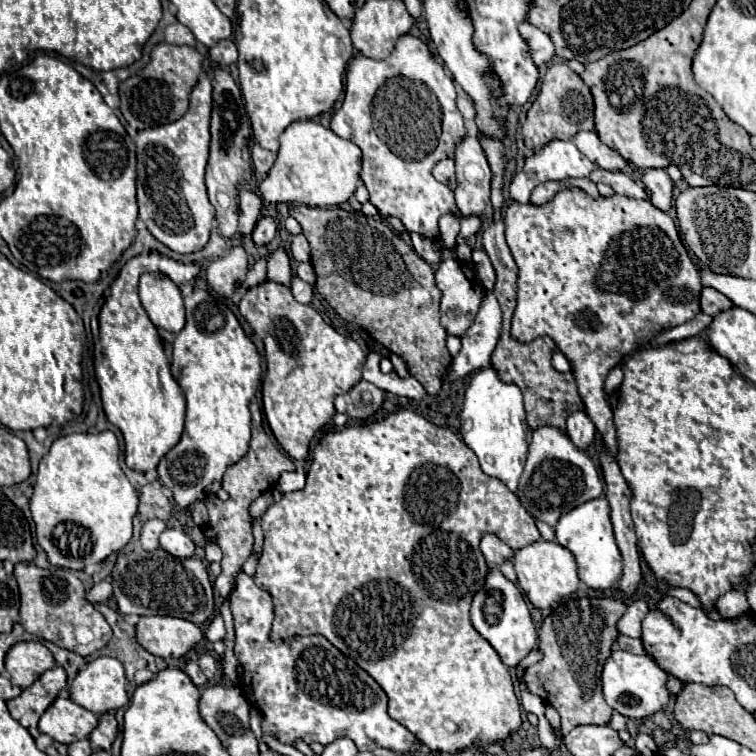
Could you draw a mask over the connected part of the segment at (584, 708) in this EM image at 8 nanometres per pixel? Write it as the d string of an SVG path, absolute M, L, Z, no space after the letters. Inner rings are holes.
M569 597L561 601L541 623L539 647L543 649L545 657L523 671L523 683L533 695L541 697L543 703L559 711L563 735L567 735L577 725L605 725L613 715L613 709L605 703L601 695L601 667L611 655L611 647L617 643L617 621L623 617L625 609L625 601L617 597Z

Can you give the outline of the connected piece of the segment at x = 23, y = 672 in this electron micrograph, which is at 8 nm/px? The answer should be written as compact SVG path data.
M19 641L5 655L9 681L21 689L33 685L53 665L53 653L39 641Z

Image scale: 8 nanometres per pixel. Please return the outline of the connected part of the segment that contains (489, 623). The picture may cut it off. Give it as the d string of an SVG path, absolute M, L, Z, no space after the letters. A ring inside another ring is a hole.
M491 569L483 589L475 593L471 605L471 623L493 645L507 667L517 667L537 645L537 631L531 621L529 607L521 591L511 581L507 581L499 569Z

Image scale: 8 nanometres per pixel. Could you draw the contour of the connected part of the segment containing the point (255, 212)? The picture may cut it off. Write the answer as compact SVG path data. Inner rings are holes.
M243 189L239 193L239 231L243 235L249 235L257 223L257 219L261 217L261 197L255 191Z

